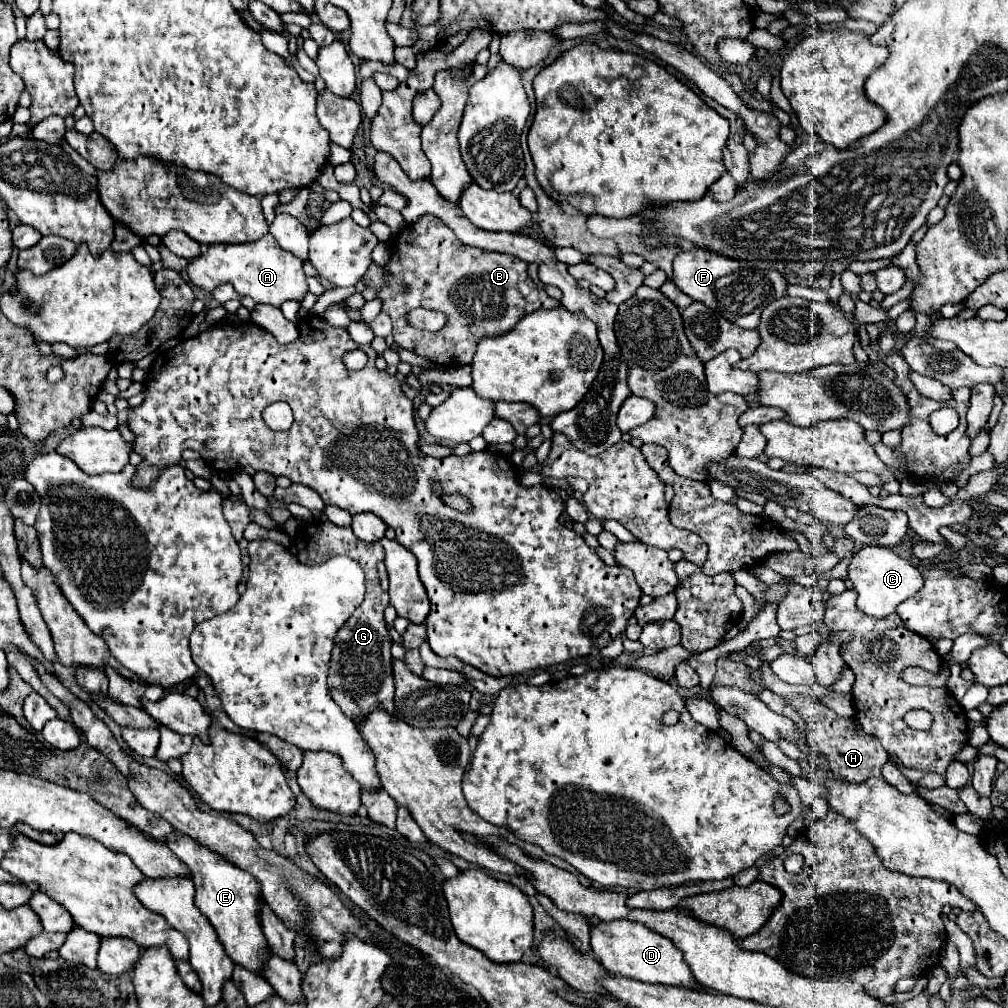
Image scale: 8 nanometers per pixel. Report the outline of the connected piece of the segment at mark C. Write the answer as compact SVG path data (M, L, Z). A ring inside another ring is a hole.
M866 546L858 550L848 566L848 578L852 580L854 588L860 592L858 602L856 602L858 608L864 614L874 616L874 618L886 618L894 614L896 606L908 600L910 596L914 596L924 584L918 568L914 568L908 560L896 556L892 550L880 548L880 546Z

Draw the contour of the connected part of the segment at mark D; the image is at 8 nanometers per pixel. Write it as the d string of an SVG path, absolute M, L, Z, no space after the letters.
M630 920L600 922L598 926L592 928L590 944L592 944L592 952L602 960L602 966L612 974L648 982L648 984L702 990L696 978L692 978L692 972L684 962L680 948L676 948L670 938L664 938L662 934L646 928L644 924L630 922Z

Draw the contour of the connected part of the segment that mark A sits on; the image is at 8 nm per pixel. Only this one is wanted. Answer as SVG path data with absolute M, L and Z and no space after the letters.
M266 234L258 242L224 246L224 244L208 244L206 250L192 258L186 266L188 278L202 290L212 292L216 286L230 282L240 296L250 296L254 302L280 306L284 300L302 302L308 286L306 276L302 272L302 260L292 252L280 248L272 234Z

